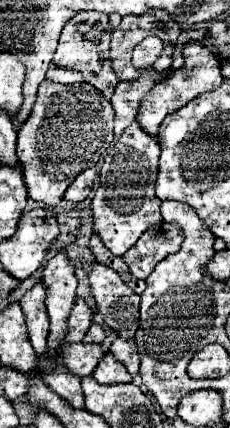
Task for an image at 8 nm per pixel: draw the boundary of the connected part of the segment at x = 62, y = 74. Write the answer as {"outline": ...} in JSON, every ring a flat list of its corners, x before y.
{"outline":[[51,68,47,72,47,78,57,80,57,82,81,82,81,74,67,68]]}

